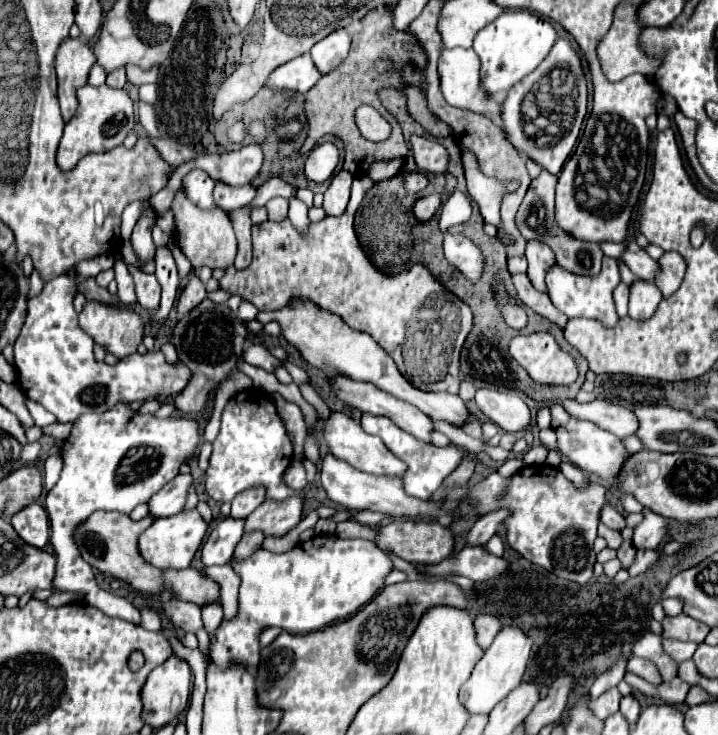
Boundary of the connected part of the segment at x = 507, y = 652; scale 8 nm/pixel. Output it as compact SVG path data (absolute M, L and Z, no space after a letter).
M504 626L492 646L484 652L480 662L476 664L470 680L460 688L460 702L470 714L490 714L490 710L504 700L520 682L530 658L532 640L518 628Z

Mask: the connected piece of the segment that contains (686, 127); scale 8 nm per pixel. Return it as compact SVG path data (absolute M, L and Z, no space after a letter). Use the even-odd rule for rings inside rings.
M676 112L674 114L674 122L678 126L678 132L680 132L680 138L682 138L686 156L688 156L688 162L696 166L698 162L696 162L696 146L694 146L694 120L690 120L684 114Z

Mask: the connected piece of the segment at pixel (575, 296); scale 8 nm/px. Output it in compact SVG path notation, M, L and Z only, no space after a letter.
M604 256L602 272L596 278L584 278L584 276L570 274L570 272L562 270L558 264L546 276L548 296L560 312L564 312L568 318L580 318L580 316L596 318L596 320L604 322L608 328L612 328L618 322L618 314L616 314L614 300L612 300L612 290L618 286L618 282L620 282L618 264L614 258L608 258L608 256Z

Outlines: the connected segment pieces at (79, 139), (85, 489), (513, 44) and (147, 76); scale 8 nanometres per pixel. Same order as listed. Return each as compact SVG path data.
M84 84L84 86L80 86L80 90L76 90L76 98L78 98L76 118L72 118L72 122L66 122L64 136L62 136L62 140L58 144L58 152L56 152L56 164L60 170L72 170L78 164L78 160L84 158L86 154L108 152L108 150L120 146L124 142L126 134L136 124L132 100L124 90L110 88L106 84L98 86L98 88Z
M116 404L112 410L106 414L84 414L74 422L72 434L62 446L62 456L64 456L64 468L60 474L58 484L54 490L46 496L44 508L48 512L50 520L50 544L54 548L54 554L58 558L56 566L56 576L52 582L52 588L56 592L62 590L72 590L84 594L84 602L90 606L96 606L108 616L118 616L126 622L140 624L140 610L134 608L126 598L116 596L112 592L100 590L98 584L94 582L94 572L88 562L82 560L80 550L74 542L74 530L80 522L88 520L88 516L96 510L104 512L122 512L130 514L138 504L144 504L150 500L152 494L156 494L162 486L166 486L176 474L180 472L180 464L188 462L200 448L200 432L198 432L198 422L194 418L154 418L152 414L140 414L136 410L130 410L128 404Z
M504 10L492 24L488 24L474 38L474 52L480 58L480 86L488 96L500 90L510 90L518 80L528 76L556 42L554 26L528 10Z
M160 65L154 66L149 71L144 71L141 68L128 66L126 70L127 79L135 86L140 86L145 83L157 83Z

